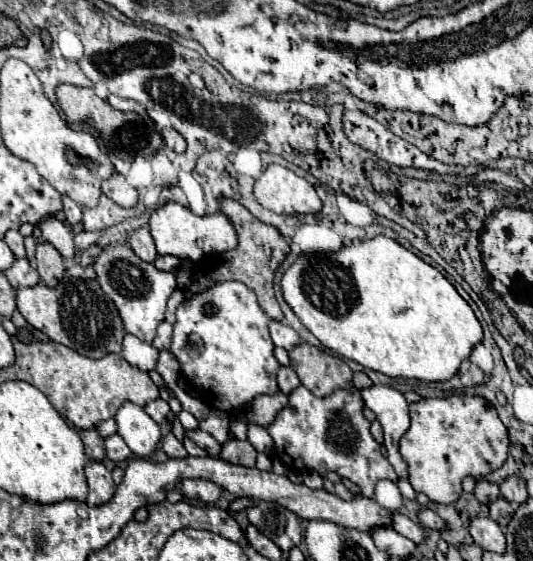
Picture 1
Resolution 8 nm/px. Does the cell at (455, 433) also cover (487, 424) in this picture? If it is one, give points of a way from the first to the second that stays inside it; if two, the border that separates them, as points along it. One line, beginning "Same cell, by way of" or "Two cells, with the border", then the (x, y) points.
Same cell, by way of (482, 427)

